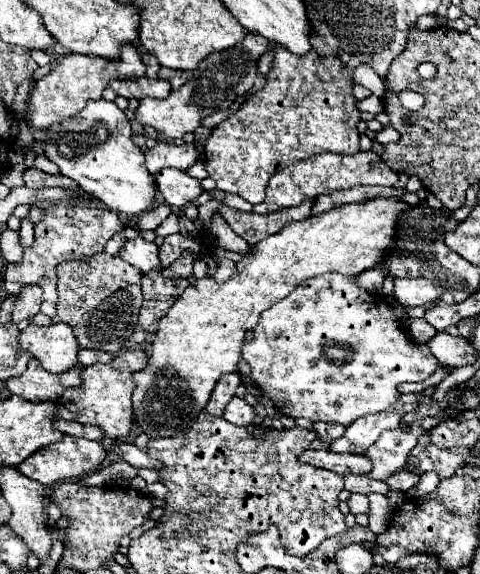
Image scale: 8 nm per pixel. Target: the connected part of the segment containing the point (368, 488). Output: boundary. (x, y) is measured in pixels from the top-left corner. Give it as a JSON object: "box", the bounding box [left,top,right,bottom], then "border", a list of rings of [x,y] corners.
{"box":[345,474,387,494],"border":[[[345,474],[345,490],[349,492],[379,492],[379,494],[387,494],[387,484],[385,482],[369,482],[369,478],[365,476],[355,476],[355,474]]]}

